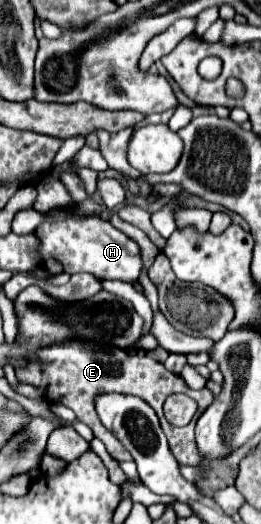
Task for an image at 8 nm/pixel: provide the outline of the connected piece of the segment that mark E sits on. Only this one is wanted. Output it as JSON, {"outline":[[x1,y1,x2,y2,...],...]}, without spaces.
{"outline":[[66,340,66,344,60,344,60,346,56,344,56,348,50,348,48,356,44,356,44,358,30,358,26,362,26,366,16,368,16,378,22,384,32,384,36,388,42,388,46,392,46,400,50,404,60,402,66,408,70,408,76,414,76,418,80,422,84,422,86,426,90,426,94,436,100,438,106,444,108,454,114,460,132,460,132,456,126,452,126,448,116,438,112,438,112,434,98,420,96,410,94,410,94,396,106,394,106,392,130,392,130,394,138,392,138,396,144,398,144,402,148,402,156,410,156,414,160,418,160,426,162,426,164,434,168,436,168,444,170,444,172,454,176,456,178,462,184,462,184,454,190,454,190,450,196,450,194,424,196,424,198,416,194,416,188,426,176,428,176,426,170,426,170,422,166,422,166,418,162,414,162,404,164,404,164,400,170,394,182,392,182,394,190,396,192,400,196,400,198,412,202,412,214,400,214,394,208,388,190,390,180,376,168,372,160,362,148,360,148,358,144,358,144,360,146,362,142,362,142,358,138,358,138,356,130,356,124,350,98,348,98,346,90,344,90,342]]}

